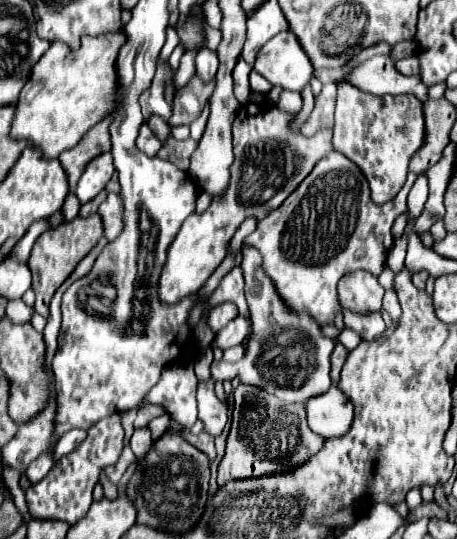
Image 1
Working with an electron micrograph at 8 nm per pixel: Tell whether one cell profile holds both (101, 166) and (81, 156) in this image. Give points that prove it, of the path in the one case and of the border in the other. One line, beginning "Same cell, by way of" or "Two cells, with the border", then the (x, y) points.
Two cells, with the border (74, 193), (89, 162), (104, 152), (112, 153)

